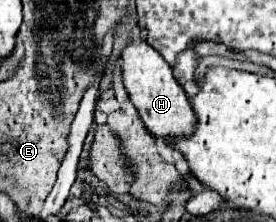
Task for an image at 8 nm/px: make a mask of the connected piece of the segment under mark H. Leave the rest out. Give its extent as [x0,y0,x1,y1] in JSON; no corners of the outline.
[120,41,196,139]

